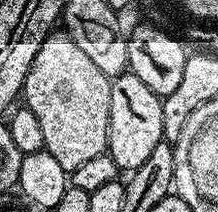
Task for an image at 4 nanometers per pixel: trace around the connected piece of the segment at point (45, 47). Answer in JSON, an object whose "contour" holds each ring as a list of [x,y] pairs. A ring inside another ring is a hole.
{"contour":[[[52,34],[37,50],[37,58],[33,58],[33,66],[29,66],[29,74],[22,77],[22,103],[33,114],[41,125],[45,137],[44,149],[57,158],[57,163],[69,174],[77,170],[84,162],[104,155],[107,152],[107,135],[109,134],[109,94],[112,77],[101,74],[97,65],[81,51],[81,46],[73,42],[66,34]]]}

